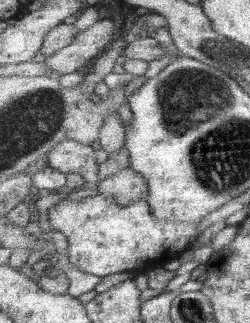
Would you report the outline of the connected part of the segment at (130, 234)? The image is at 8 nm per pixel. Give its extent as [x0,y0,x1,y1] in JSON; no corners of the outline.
[47,192,201,277]

